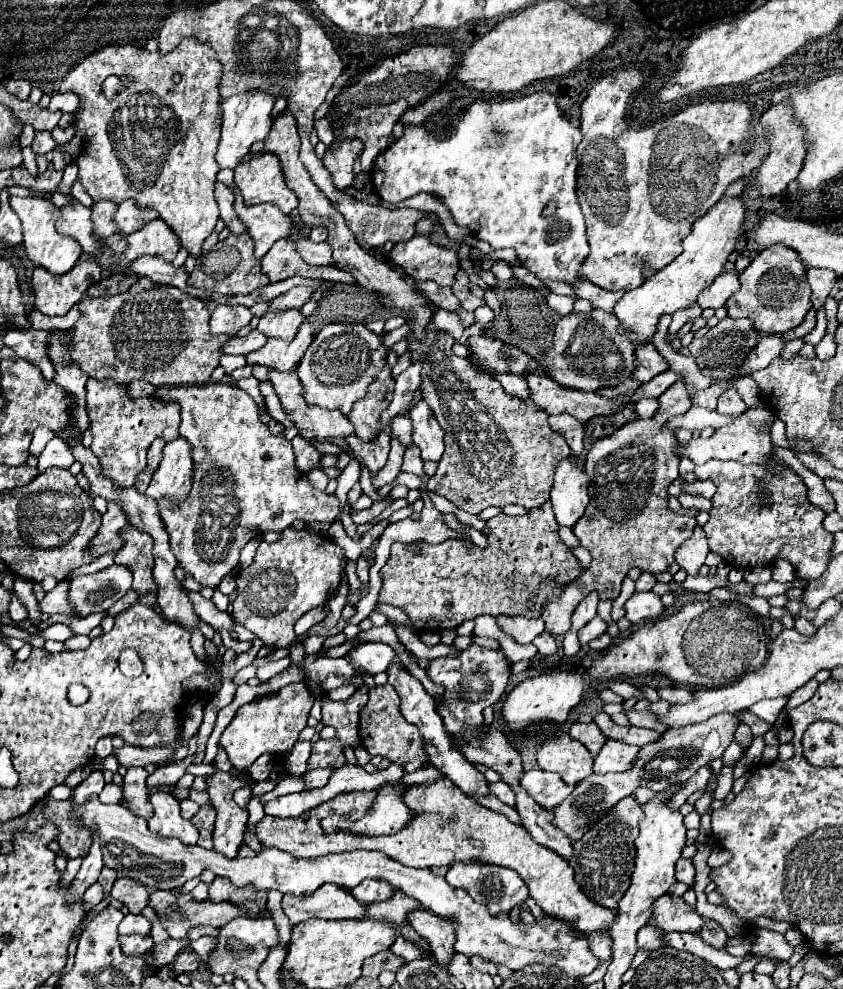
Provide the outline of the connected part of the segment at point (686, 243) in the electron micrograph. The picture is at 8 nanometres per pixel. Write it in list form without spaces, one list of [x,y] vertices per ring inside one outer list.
[[[722,197],[706,215],[698,219],[698,223],[692,225],[692,231],[682,239],[682,253],[668,263],[662,271],[656,271],[642,287],[630,289],[620,303],[614,307],[614,315],[620,319],[622,329],[632,331],[634,341],[646,343],[650,341],[652,333],[656,331],[656,323],[660,315],[688,307],[692,301],[696,301],[698,293],[710,285],[720,271],[724,269],[724,263],[728,261],[728,255],[734,251],[738,237],[744,231],[744,219],[746,219],[746,205],[742,197]]]

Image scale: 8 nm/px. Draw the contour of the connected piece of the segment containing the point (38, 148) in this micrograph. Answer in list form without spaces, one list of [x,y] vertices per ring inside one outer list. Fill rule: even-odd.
[[[37,131],[31,148],[35,154],[44,155],[57,147],[50,131]]]

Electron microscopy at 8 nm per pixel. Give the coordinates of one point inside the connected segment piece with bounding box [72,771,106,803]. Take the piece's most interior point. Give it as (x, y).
(93, 785)

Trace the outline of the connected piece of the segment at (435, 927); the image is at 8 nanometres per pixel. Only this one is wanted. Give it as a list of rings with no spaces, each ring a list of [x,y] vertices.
[[[422,909],[414,911],[410,917],[410,925],[418,935],[422,935],[432,949],[432,957],[440,967],[448,967],[454,957],[454,927],[436,915],[430,915]]]

